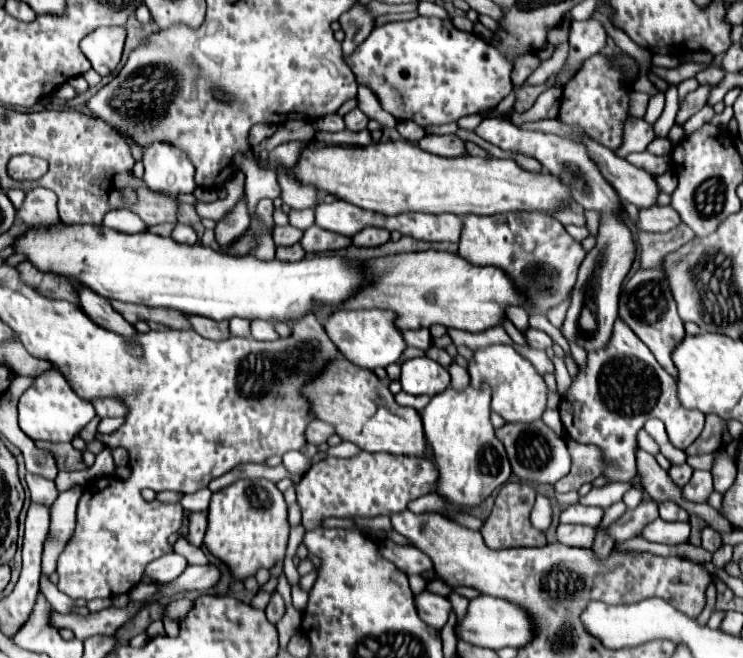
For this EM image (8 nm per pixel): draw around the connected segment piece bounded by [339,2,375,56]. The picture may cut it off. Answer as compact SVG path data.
M357 2L347 14L343 14L339 18L339 24L345 32L345 40L343 40L343 54L351 54L375 28L375 18L371 16L371 12L367 10L365 4Z

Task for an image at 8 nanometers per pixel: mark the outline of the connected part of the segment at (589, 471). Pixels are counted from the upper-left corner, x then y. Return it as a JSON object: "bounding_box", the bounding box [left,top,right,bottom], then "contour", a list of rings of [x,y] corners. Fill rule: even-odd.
{"bounding_box":[555,440,605,492],"contour":[[[567,440],[569,454],[571,454],[571,472],[555,484],[557,492],[571,492],[579,490],[583,484],[593,482],[605,470],[603,452],[597,446],[583,446],[575,444],[575,440]]]}

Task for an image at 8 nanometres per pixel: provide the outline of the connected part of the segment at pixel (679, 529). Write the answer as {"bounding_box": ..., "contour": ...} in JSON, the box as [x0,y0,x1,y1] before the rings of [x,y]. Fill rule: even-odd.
{"bounding_box":[643,518,689,544],"contour":[[[657,518],[643,528],[643,538],[663,544],[685,544],[689,540],[689,532],[689,522],[667,522],[663,518]]]}

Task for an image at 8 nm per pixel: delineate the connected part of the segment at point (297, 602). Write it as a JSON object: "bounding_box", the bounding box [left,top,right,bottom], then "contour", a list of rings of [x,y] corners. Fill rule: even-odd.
{"bounding_box":[291,584,309,612],"contour":[[[295,584],[295,586],[291,588],[291,594],[293,594],[293,606],[295,606],[299,612],[303,612],[305,606],[307,606],[307,598],[309,598],[309,594],[303,592],[303,590],[299,588],[299,584]]]}

